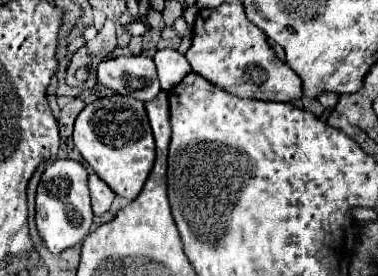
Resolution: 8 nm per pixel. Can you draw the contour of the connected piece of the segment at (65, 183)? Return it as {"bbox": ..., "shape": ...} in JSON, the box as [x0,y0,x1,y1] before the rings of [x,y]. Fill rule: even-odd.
{"bbox":[37,160,93,254],"shape":[[[55,160],[47,166],[41,184],[37,188],[37,228],[41,240],[55,254],[71,248],[73,244],[83,242],[89,234],[89,226],[93,222],[93,210],[89,202],[87,188],[87,170],[81,162],[75,160]]]}

